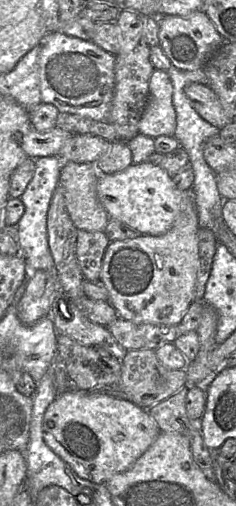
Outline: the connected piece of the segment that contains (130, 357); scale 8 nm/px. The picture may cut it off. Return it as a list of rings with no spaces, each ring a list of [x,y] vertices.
[[[152,349],[129,350],[121,360],[121,365],[119,389],[125,399],[144,409],[153,407],[187,386],[185,369],[168,369],[158,360]]]

